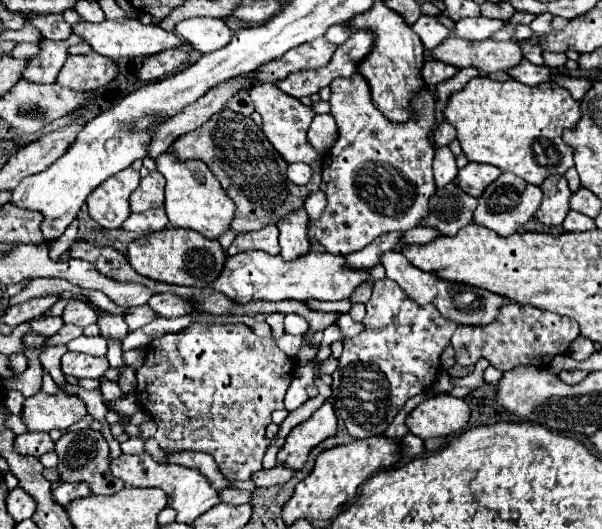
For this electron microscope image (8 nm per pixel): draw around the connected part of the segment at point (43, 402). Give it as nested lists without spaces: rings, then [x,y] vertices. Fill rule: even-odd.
[[[39,391],[37,395],[27,397],[23,405],[23,423],[29,427],[29,431],[63,431],[81,421],[85,415],[89,415],[85,403],[77,395],[69,395],[65,391],[55,395]]]

